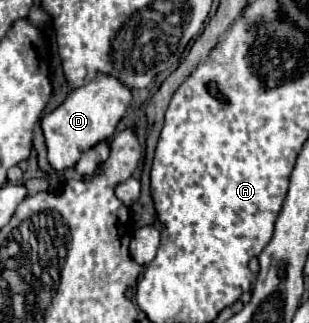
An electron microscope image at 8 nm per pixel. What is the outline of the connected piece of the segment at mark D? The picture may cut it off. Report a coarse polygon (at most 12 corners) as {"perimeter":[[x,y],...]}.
{"perimeter":[[105,74],[41,120],[47,160],[69,170],[109,140],[131,90]]}

